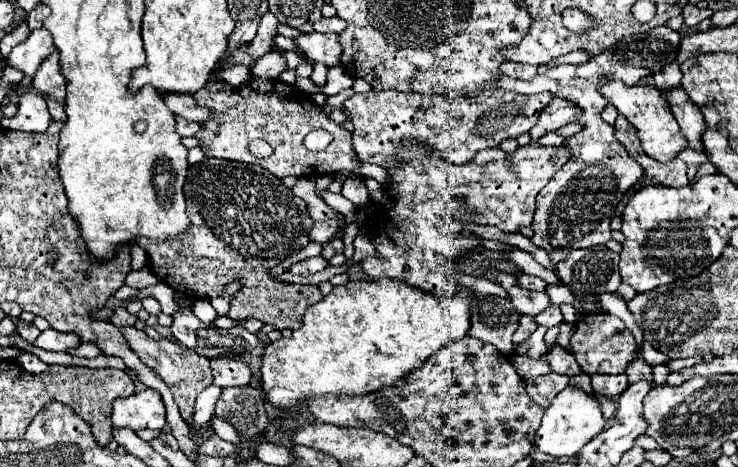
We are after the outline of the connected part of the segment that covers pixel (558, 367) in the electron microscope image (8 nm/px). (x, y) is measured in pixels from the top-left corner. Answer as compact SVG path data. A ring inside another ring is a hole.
M555 345L549 353L547 353L547 361L551 365L551 369L559 375L567 375L567 377L573 377L573 375L579 375L581 369L573 357L573 353L565 351L563 347Z

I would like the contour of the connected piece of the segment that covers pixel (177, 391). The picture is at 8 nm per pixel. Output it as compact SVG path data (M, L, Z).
M125 327L121 329L129 347L139 355L139 359L151 367L165 383L167 387L171 389L173 397L175 397L175 403L179 405L179 411L181 411L181 417L185 419L185 423L191 427L191 429L199 429L199 425L193 423L193 403L197 399L197 395L209 387L213 383L213 375L211 375L211 367L209 367L209 361L185 347L179 347L177 343L169 341L169 339L151 339L147 337L143 331L135 329L135 327Z

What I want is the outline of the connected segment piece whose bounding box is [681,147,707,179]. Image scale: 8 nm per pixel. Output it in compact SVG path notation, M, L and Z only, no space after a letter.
M689 147L681 153L681 159L687 163L687 175L689 175L689 179L695 177L695 173L699 171L699 167L701 167L703 163L707 163L707 157L705 157L703 153L693 151L693 149L689 149Z

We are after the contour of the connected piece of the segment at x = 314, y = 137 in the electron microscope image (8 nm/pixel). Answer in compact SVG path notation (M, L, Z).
M313 130L306 135L304 138L304 145L311 151L313 151L313 142L315 145L319 145L320 147L326 147L330 142L327 141L327 134L323 134L320 130Z

